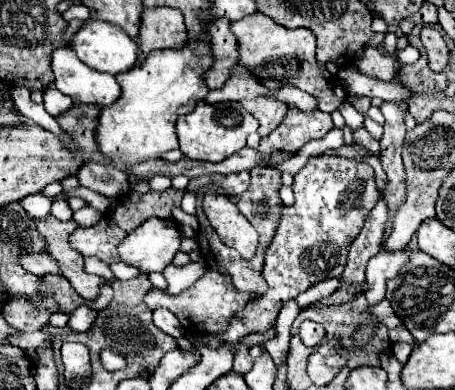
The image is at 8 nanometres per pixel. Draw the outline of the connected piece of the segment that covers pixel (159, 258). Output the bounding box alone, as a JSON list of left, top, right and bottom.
[118,218,182,274]

